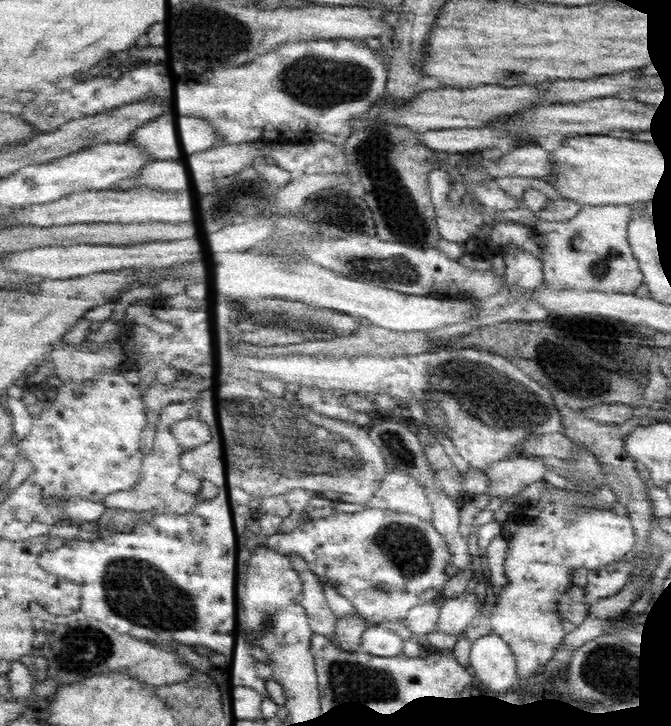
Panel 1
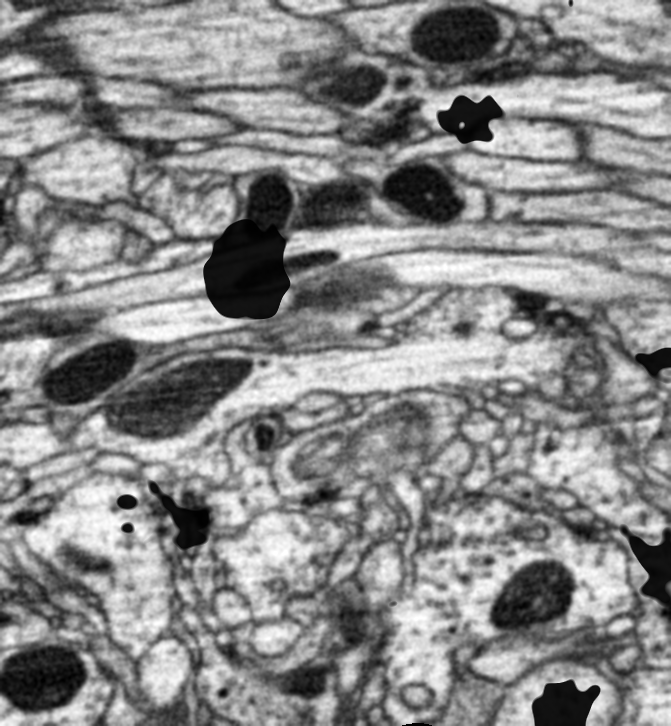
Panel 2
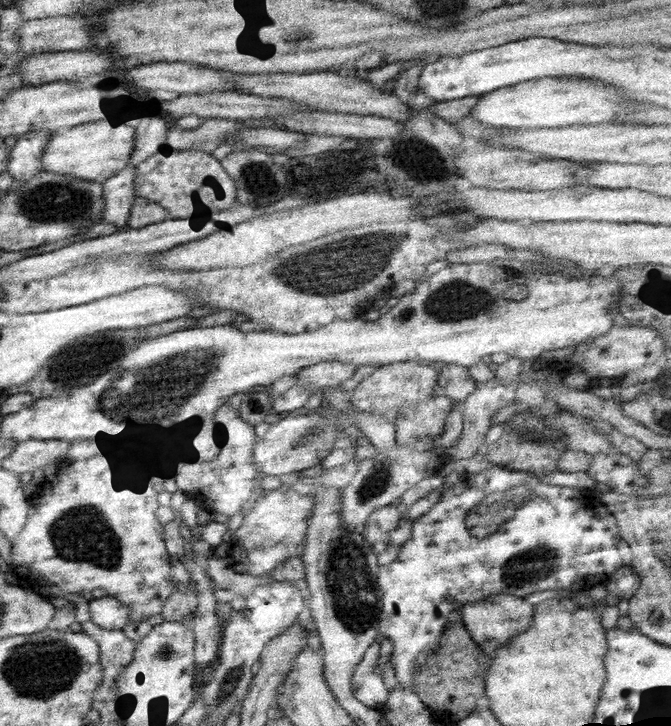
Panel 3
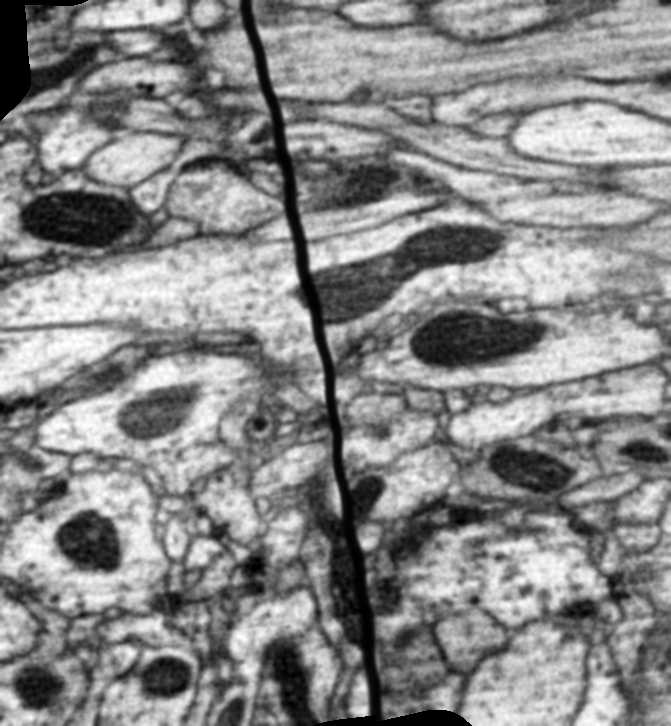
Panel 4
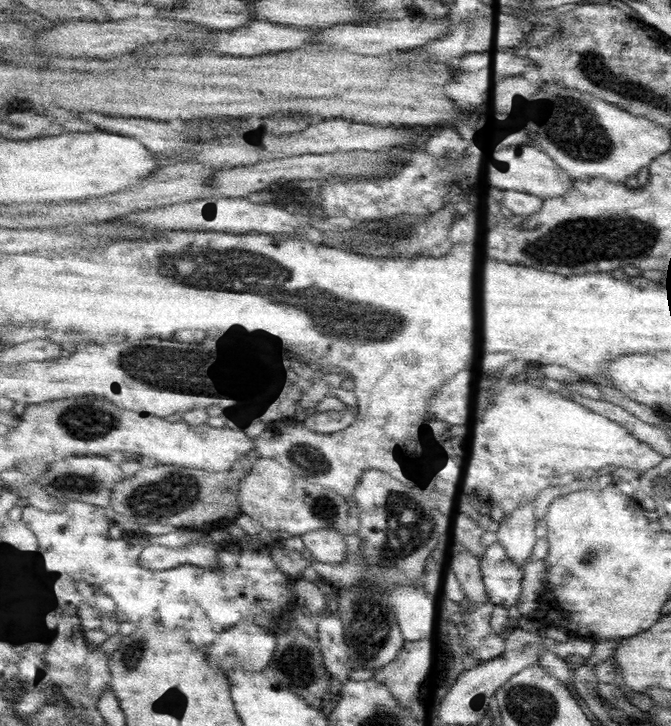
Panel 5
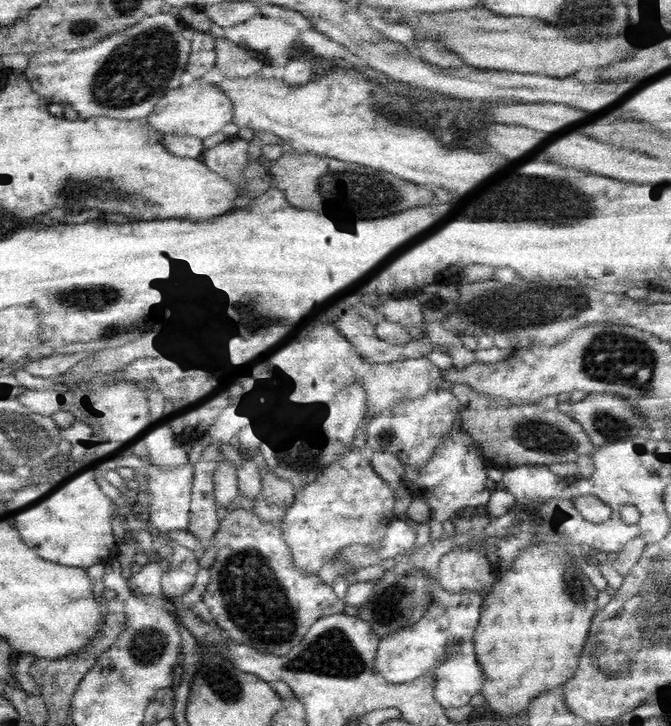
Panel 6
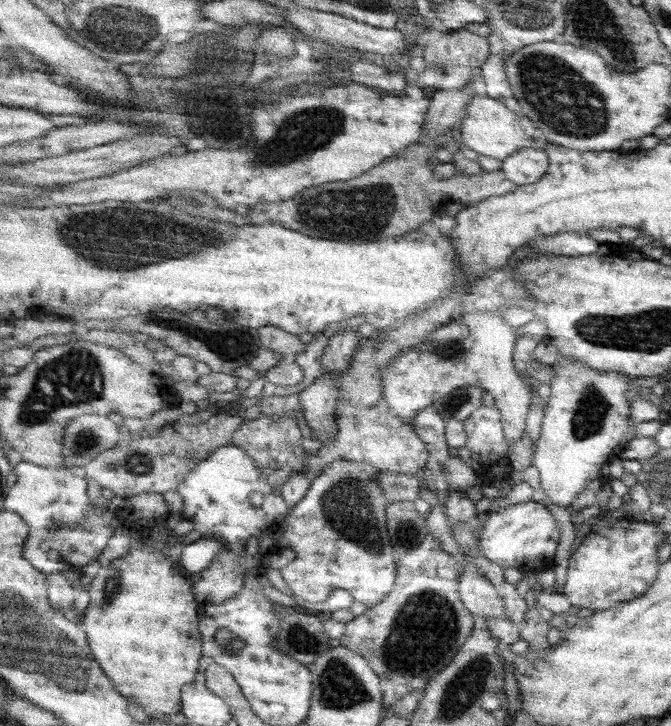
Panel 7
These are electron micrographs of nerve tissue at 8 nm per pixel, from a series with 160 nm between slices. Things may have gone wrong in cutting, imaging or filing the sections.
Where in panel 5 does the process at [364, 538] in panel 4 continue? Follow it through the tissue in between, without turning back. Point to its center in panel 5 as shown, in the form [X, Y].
[329, 546]

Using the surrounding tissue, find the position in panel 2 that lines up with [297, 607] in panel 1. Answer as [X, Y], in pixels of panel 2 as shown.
[364, 606]

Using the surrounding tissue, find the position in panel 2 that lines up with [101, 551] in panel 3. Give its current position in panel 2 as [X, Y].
[100, 568]

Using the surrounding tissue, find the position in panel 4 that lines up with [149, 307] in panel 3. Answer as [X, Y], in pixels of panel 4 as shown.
[167, 324]

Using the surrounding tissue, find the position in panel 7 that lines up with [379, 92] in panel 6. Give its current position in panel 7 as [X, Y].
[329, 110]

